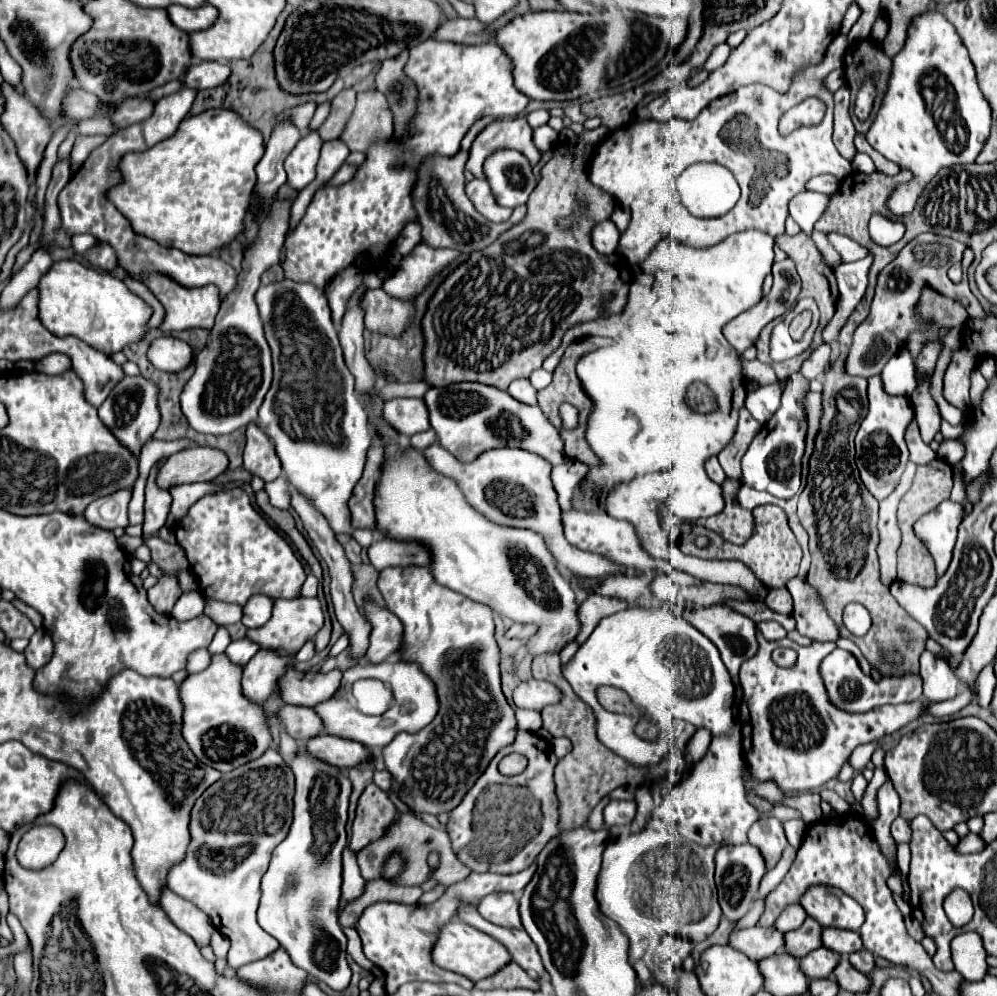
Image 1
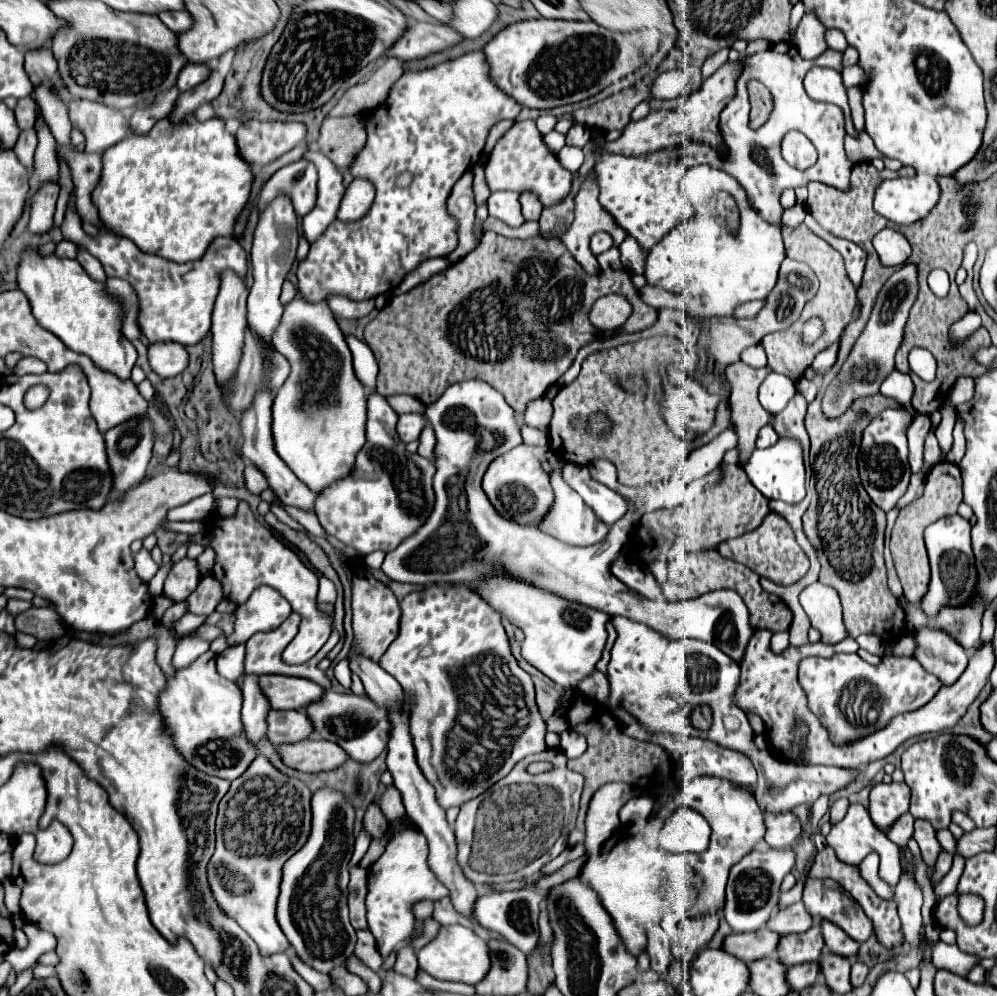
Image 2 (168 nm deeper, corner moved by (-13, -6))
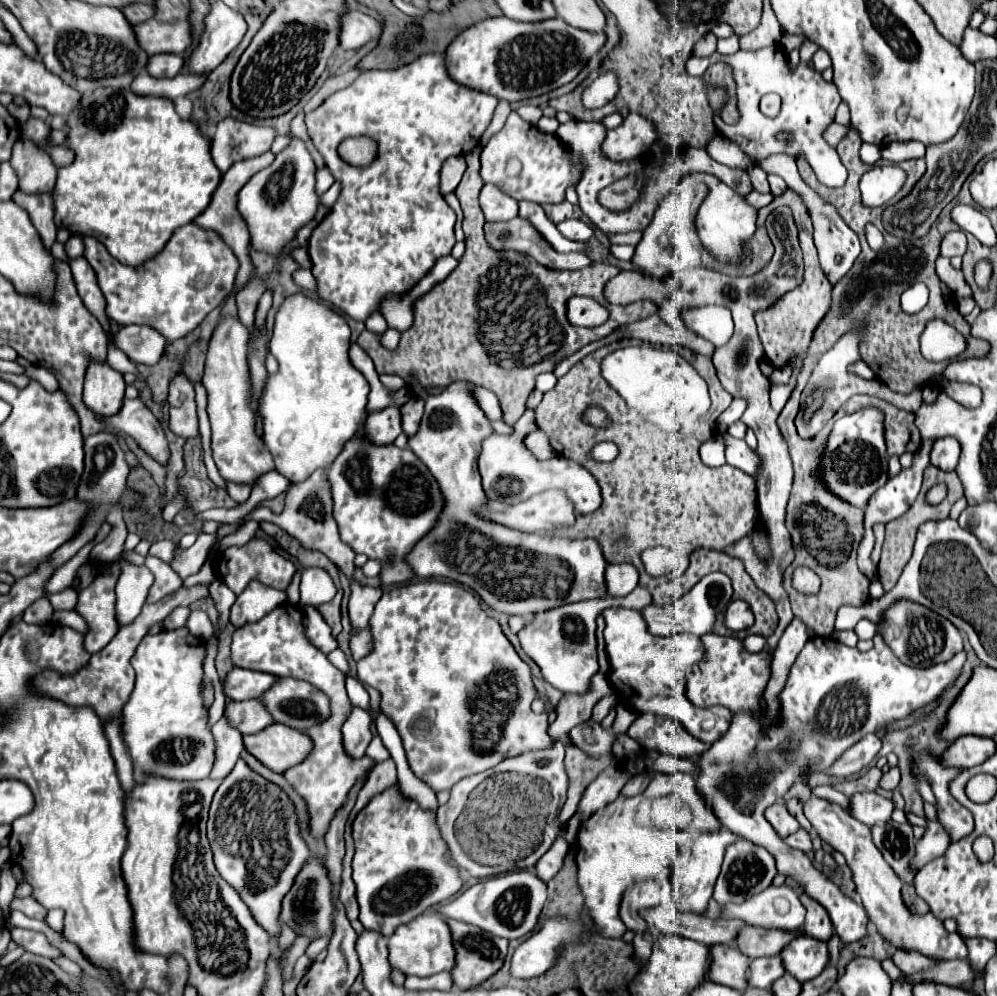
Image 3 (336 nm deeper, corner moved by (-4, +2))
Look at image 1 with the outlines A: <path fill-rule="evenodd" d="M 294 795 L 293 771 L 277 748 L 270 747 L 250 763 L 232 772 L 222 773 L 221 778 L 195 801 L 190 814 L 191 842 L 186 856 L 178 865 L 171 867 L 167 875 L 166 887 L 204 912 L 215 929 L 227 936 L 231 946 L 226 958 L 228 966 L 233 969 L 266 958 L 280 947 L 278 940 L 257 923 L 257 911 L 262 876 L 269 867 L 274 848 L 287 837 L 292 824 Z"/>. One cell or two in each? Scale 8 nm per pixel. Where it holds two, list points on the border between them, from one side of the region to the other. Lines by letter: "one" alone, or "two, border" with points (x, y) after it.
A: one

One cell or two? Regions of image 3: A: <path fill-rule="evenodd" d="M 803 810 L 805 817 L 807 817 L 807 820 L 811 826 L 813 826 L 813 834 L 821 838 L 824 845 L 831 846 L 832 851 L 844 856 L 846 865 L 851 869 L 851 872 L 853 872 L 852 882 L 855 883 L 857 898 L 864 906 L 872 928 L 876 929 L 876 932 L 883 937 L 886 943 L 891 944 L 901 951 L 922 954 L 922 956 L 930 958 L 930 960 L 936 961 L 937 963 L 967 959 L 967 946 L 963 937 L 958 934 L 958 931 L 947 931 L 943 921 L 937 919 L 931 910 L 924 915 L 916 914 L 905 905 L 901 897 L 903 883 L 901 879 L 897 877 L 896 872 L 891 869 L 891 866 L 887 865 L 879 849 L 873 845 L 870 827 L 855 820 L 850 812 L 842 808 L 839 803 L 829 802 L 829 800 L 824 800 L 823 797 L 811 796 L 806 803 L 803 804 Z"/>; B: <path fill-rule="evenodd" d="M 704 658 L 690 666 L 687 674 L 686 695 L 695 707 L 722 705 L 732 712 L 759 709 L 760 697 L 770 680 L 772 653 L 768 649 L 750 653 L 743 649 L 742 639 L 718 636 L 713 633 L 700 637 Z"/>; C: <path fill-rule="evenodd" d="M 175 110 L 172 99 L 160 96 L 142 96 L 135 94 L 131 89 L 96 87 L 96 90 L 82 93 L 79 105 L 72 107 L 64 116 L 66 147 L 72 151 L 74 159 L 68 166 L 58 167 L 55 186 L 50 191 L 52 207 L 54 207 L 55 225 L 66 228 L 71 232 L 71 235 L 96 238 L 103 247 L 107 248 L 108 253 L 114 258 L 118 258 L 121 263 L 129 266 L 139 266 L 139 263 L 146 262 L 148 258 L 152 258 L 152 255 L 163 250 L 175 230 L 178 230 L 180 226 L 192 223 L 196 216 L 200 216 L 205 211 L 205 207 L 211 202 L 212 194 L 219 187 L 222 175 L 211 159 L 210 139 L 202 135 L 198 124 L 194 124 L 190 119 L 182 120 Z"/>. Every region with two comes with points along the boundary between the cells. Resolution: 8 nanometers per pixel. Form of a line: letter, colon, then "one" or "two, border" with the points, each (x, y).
A: one
B: one
C: one

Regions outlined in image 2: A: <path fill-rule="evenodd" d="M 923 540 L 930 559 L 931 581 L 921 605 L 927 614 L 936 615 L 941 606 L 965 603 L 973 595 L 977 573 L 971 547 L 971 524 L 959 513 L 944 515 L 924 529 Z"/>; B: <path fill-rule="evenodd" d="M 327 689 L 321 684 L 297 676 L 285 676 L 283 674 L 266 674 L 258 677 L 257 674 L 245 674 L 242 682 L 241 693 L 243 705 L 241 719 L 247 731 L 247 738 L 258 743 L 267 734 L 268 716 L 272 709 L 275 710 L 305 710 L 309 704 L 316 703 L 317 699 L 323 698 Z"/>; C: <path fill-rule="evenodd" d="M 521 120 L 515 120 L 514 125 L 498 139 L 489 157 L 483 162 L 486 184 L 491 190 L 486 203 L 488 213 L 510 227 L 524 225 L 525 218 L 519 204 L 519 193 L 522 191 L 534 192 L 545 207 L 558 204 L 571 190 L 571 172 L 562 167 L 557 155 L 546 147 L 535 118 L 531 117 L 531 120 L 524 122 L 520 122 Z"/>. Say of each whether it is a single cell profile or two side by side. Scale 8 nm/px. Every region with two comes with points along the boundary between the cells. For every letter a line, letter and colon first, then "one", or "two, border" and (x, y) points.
A: one
B: two, border (259, 677), (259, 687), (272, 708)
C: two, border (491, 191), (511, 190), (518, 193)

